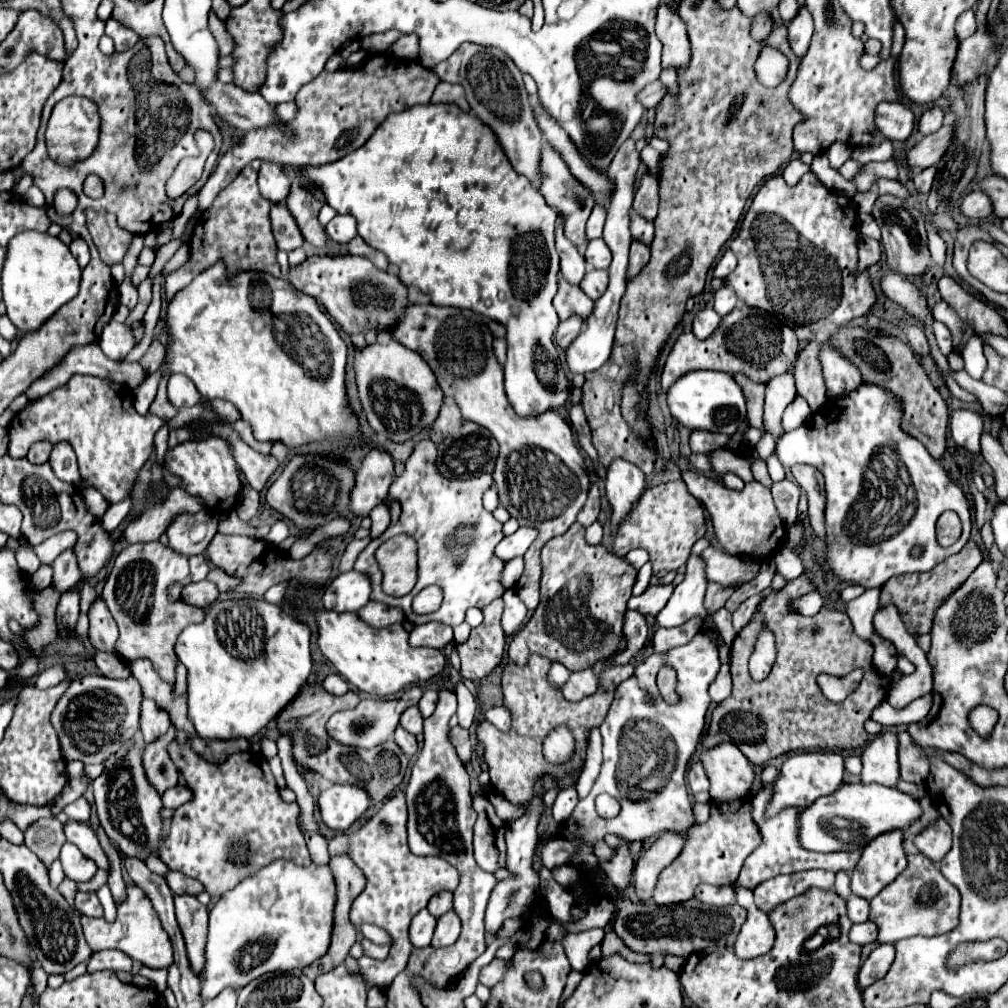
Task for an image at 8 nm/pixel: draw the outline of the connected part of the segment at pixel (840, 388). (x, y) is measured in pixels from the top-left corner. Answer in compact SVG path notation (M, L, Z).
M829 345L823 347L819 359L823 365L823 377L825 377L829 399L841 399L841 397L849 395L849 391L853 391L853 387L861 385L859 369L853 367L853 363L849 363Z

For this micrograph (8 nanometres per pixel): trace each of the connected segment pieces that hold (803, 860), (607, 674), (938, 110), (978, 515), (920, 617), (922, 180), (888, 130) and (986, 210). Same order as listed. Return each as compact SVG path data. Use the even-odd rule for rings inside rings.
M761 787L753 799L751 799L752 817L761 831L761 845L745 859L745 865L737 877L737 881L733 883L733 887L741 885L741 887L749 887L755 889L759 883L781 875L781 873L795 873L795 871L805 871L805 869L825 869L825 871L851 871L857 861L859 861L859 851L839 851L839 853L813 853L813 851L805 851L799 841L797 841L797 813L799 809L789 807L783 809L777 817L766 818L765 807L771 799L773 787Z
M533 655L529 659L527 667L523 667L523 669L513 663L505 665L503 677L501 677L501 687L503 687L503 705L511 711L511 719L513 719L511 731L501 733L487 721L481 721L477 727L477 739L485 749L485 761L489 765L491 785L497 791L501 791L509 801L519 803L519 805L527 805L529 799L533 797L533 781L537 775L545 775L547 777L545 787L551 789L557 783L557 779L561 777L561 773L565 771L563 767L555 771L553 765L545 763L543 741L547 739L547 735L559 725L569 727L569 731L575 737L575 757L567 765L569 765L569 769L583 765L589 729L599 725L605 719L607 709L613 699L613 693L615 693L615 687L633 675L633 665L607 669L601 675L601 689L595 695L591 695L589 699L571 703L561 695L561 691L555 685L549 683L549 667L551 667L551 661L545 657L539 657L539 655Z
M935 105L935 107L927 109L927 111L923 113L919 125L917 125L917 131L919 131L921 135L931 135L931 133L939 131L941 125L943 125L943 117L945 117L945 109L943 109L943 107Z
M976 492L973 496L975 508L975 522L979 529L991 518L991 508L987 499L981 492Z
M969 541L957 555L951 555L949 559L945 559L945 563L939 563L933 571L897 575L897 577L889 579L881 587L881 607L895 605L907 631L911 635L925 635L933 627L933 615L935 615L937 607L941 607L941 601L945 603L945 599L949 599L949 595L953 591L957 591L957 587L961 587L961 583L965 583L965 579L977 569L977 565L981 561L983 561L981 549L973 541Z
M927 167L927 169L923 169L921 173L917 173L917 175L913 177L913 183L915 183L917 191L921 191L921 193L929 193L935 175L937 175L937 169L935 169L935 167Z
M879 103L875 123L889 141L907 141L915 133L915 119L911 109L901 103Z
M971 191L961 203L961 213L969 219L987 219L993 215L993 203L989 203L989 195L983 195L983 191Z

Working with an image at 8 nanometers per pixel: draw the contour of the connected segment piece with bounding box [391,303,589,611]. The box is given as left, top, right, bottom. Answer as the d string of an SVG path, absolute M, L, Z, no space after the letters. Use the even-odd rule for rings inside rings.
M433 303L427 305L413 305L407 309L407 315L401 323L397 323L391 333L395 339L399 339L405 347L411 351L417 351L425 363L431 367L431 371L437 377L437 383L441 391L447 397L453 397L459 405L461 413L469 421L477 421L481 427L489 429L493 437L499 443L499 457L497 467L493 471L495 485L499 489L499 501L501 505L519 521L519 525L535 527L539 531L539 537L533 541L533 545L525 553L525 571L521 575L521 583L517 581L517 595L521 589L521 601L527 605L529 611L535 611L539 605L539 587L541 587L541 549L543 545L553 539L555 535L563 535L573 523L577 513L587 501L589 491L589 471L585 465L585 459L581 455L581 449L575 441L571 425L555 411L547 411L537 419L525 419L515 415L513 407L507 401L505 389L503 389L503 367L497 363L495 351L493 351L493 335L487 327L487 317L477 315L473 311L455 309L455 307L433 307Z

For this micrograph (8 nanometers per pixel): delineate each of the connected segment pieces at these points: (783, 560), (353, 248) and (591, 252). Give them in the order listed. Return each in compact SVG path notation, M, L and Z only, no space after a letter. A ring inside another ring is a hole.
M783 547L781 551L775 553L773 557L775 565L777 565L777 571L789 581L789 579L795 579L797 575L801 575L805 571L799 555L795 551L791 551L789 547Z
M359 235L353 241L347 243L347 249L349 249L351 255L361 255L361 257L367 257L369 261L375 261L375 259L381 257L381 253L377 253L373 247L369 247Z
M591 239L585 251L585 259L593 269L607 269L611 263L611 251L603 239Z

